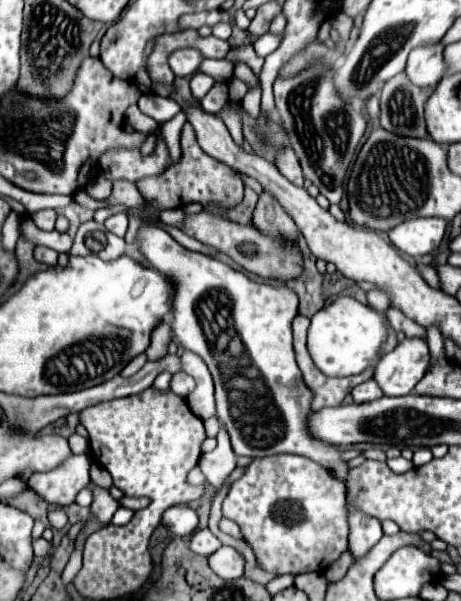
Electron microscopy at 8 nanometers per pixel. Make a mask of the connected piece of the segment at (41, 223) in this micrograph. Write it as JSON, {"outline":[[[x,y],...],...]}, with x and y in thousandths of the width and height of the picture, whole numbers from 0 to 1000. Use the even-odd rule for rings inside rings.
{"outline":[[[95,348],[67,359],[76,374],[93,384],[113,384],[119,379],[124,358],[115,348]]]}

